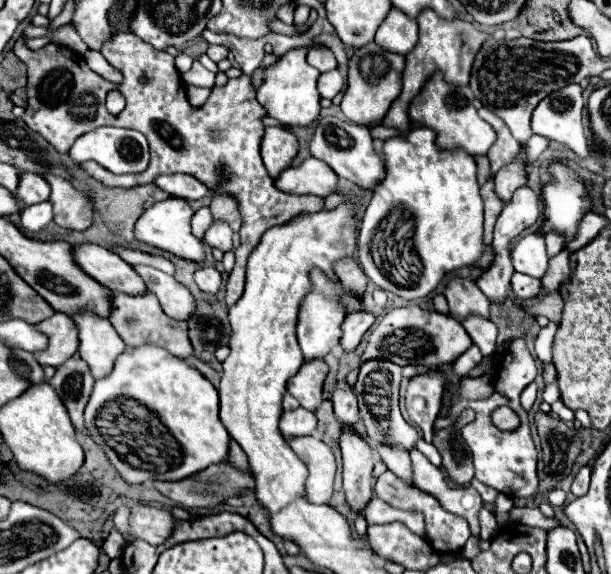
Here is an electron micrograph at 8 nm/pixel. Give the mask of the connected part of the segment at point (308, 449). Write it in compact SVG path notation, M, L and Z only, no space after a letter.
M316 436L284 438L292 452L308 466L306 500L314 504L328 504L336 474L336 460L332 450Z

